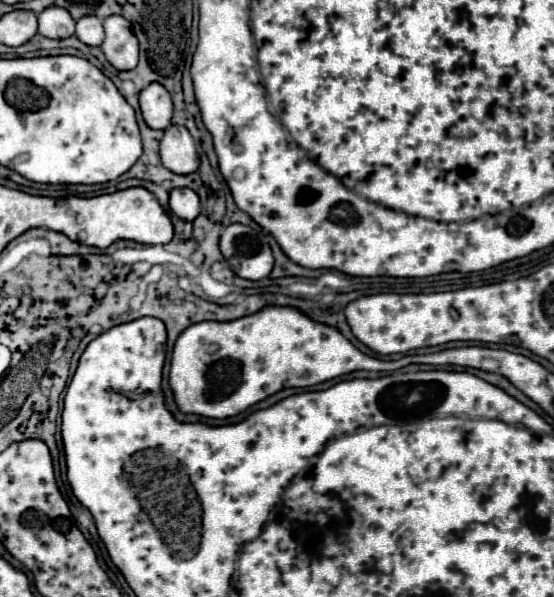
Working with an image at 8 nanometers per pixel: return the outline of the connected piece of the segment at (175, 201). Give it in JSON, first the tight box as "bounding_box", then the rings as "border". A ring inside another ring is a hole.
{"bounding_box":[169,188,199,220],"border":[[[175,188],[169,196],[171,212],[181,220],[193,220],[199,214],[199,196],[191,188]]]}

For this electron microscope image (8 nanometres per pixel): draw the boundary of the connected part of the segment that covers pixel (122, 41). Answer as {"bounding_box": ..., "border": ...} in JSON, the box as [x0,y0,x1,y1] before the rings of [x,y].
{"bounding_box":[101,16,139,70],"border":[[[123,16],[105,18],[105,40],[101,50],[117,70],[133,70],[137,66],[139,44],[131,32],[131,24]]]}

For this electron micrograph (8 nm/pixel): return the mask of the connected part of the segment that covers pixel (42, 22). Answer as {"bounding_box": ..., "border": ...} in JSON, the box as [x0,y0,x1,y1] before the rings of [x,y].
{"bounding_box":[39,6,75,38],"border":[[[53,6],[39,16],[39,34],[45,38],[69,38],[75,34],[75,20],[65,8]]]}

